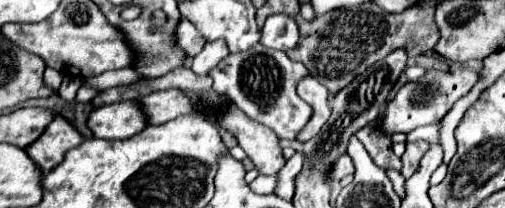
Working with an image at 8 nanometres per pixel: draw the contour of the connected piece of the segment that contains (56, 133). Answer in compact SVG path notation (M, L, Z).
M56 115L46 131L32 145L26 147L26 153L40 167L40 171L46 173L64 159L68 149L76 147L82 141L82 135L70 123L64 117Z

